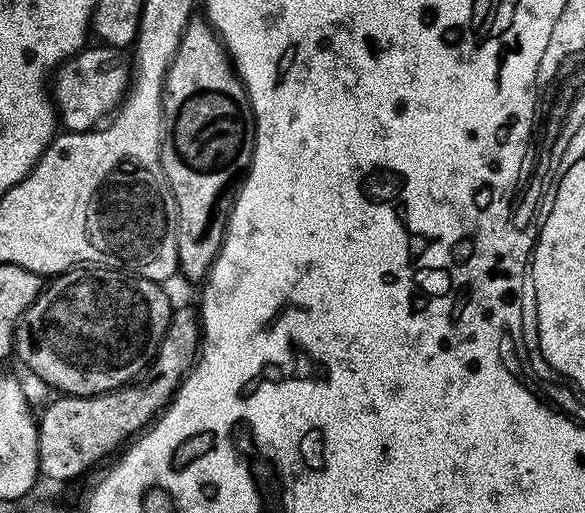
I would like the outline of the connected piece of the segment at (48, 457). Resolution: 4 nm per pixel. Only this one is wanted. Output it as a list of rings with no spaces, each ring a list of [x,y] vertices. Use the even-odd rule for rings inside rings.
[[[181,307],[174,308],[173,317],[168,321],[169,326],[167,331],[163,335],[163,339],[159,343],[157,353],[153,356],[153,362],[145,369],[140,378],[134,380],[132,384],[125,385],[121,389],[116,389],[110,393],[101,393],[99,395],[91,395],[90,397],[70,397],[68,395],[58,396],[58,401],[53,401],[46,407],[42,413],[39,413],[39,420],[37,421],[37,454],[39,455],[39,473],[42,478],[45,477],[49,481],[73,481],[80,473],[85,473],[92,467],[96,461],[101,460],[107,456],[108,453],[116,454],[118,450],[122,448],[126,443],[133,440],[138,433],[149,428],[154,421],[157,420],[159,414],[162,413],[169,406],[169,402],[172,401],[173,396],[177,394],[177,389],[181,386],[181,381],[189,374],[190,369],[193,367],[194,361],[197,360],[197,354],[199,352],[199,313],[196,308],[193,309],[181,309]]]

